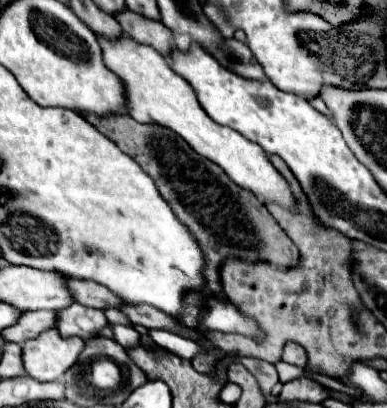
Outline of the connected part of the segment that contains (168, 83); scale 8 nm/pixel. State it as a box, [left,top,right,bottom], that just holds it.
[99,36,297,210]

